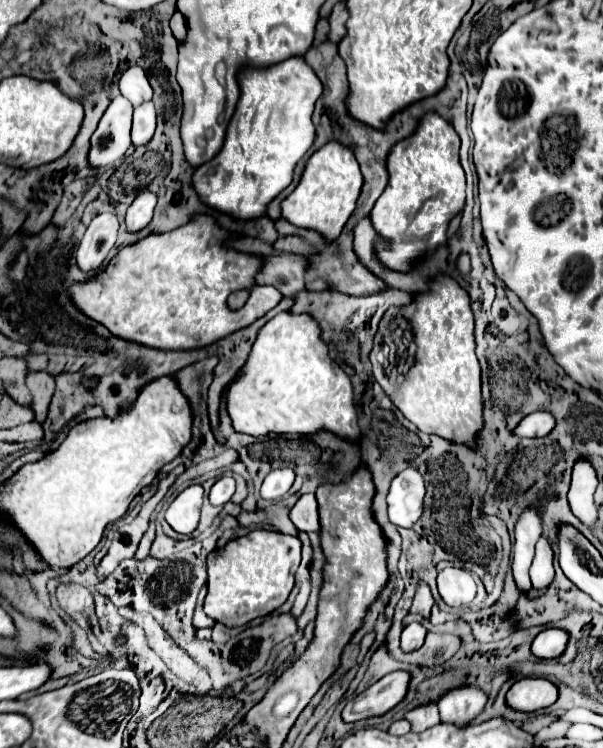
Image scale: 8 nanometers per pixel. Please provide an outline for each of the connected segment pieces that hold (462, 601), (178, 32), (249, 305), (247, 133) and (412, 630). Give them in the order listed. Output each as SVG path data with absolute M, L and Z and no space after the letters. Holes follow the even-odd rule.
M446 568L446 570L442 570L438 574L436 582L438 582L438 592L440 592L442 600L452 608L468 606L476 596L474 578L472 578L470 572L462 570L462 568Z
M174 12L172 20L170 20L170 28L172 28L176 40L184 40L184 36L186 36L186 20L182 18L180 12Z
M198 216L186 226L180 226L166 234L154 234L138 240L122 248L108 266L88 278L86 282L78 282L68 288L68 298L74 308L82 312L86 318L106 326L110 334L118 338L126 338L128 342L138 342L156 350L194 350L204 348L224 336L230 336L258 318L262 318L268 310L272 310L284 296L272 286L254 284L254 274L260 270L262 260L252 254L228 252L222 242L228 238L228 232L218 228L214 218ZM250 288L250 298L240 310L230 310L226 300L234 290Z
M290 58L270 68L248 68L240 74L240 102L226 130L222 150L194 170L192 188L202 204L232 216L254 220L292 182L296 162L314 142L312 112L322 82L304 58Z
M410 622L402 632L402 650L404 652L418 650L422 646L426 634L428 634L428 630L420 622Z

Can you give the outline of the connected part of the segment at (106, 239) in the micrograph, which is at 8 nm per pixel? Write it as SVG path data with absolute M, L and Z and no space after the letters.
M104 212L104 214L94 216L76 252L80 270L90 274L102 266L108 252L116 244L116 232L118 232L118 220L114 214Z

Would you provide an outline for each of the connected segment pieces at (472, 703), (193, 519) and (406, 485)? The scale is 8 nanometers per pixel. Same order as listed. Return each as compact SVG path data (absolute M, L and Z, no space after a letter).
M462 686L446 692L438 702L440 722L468 726L484 708L486 694L478 686Z
M192 484L182 490L174 502L166 508L166 522L180 534L190 534L200 520L204 490L200 484Z
M408 466L392 480L386 496L390 522L402 528L412 528L414 522L422 516L422 498L424 478L416 468Z

